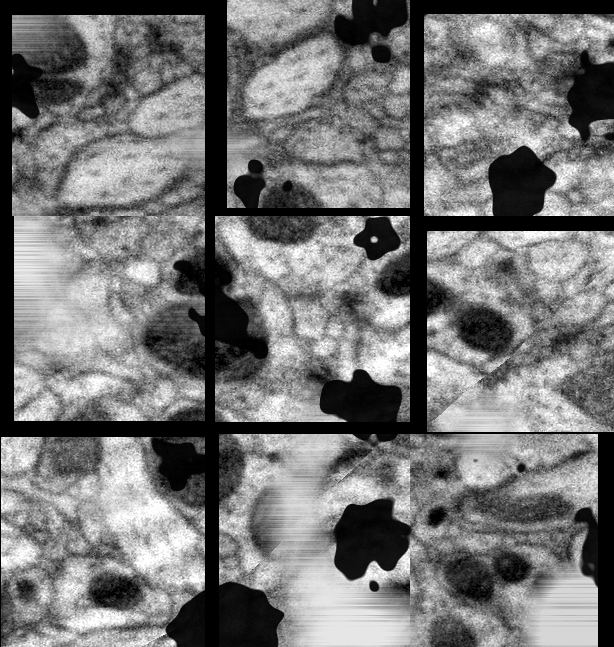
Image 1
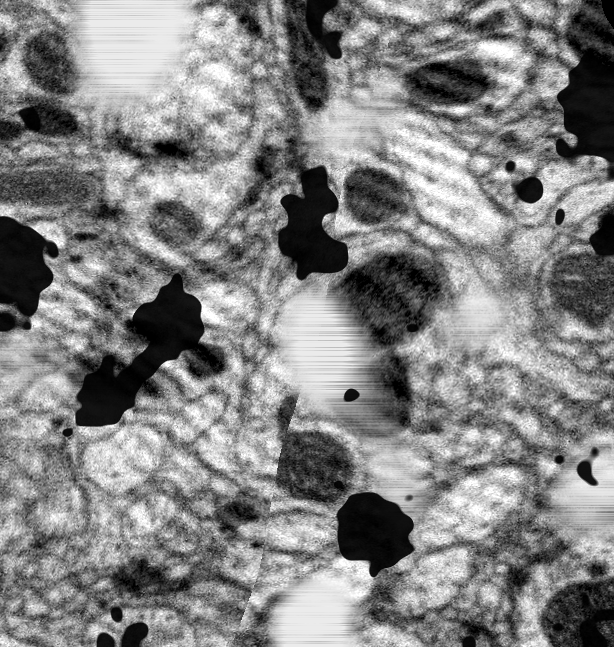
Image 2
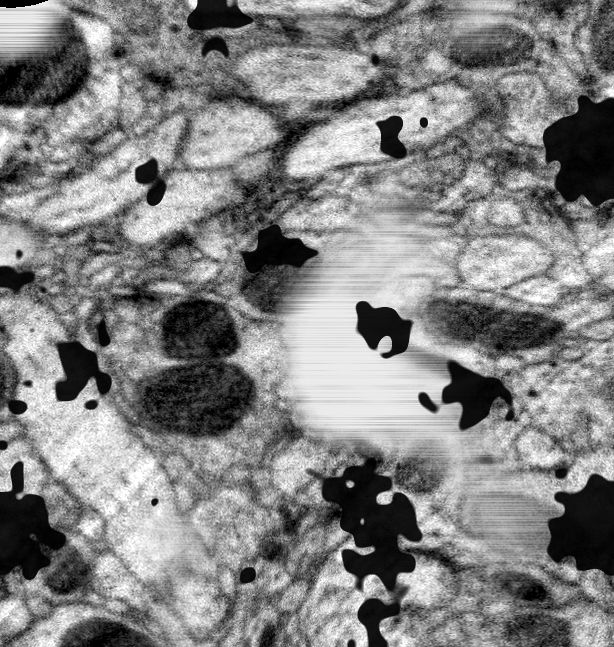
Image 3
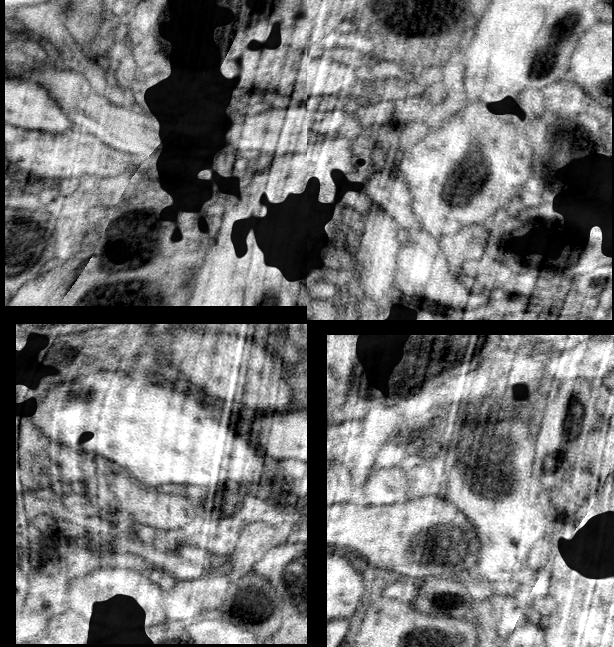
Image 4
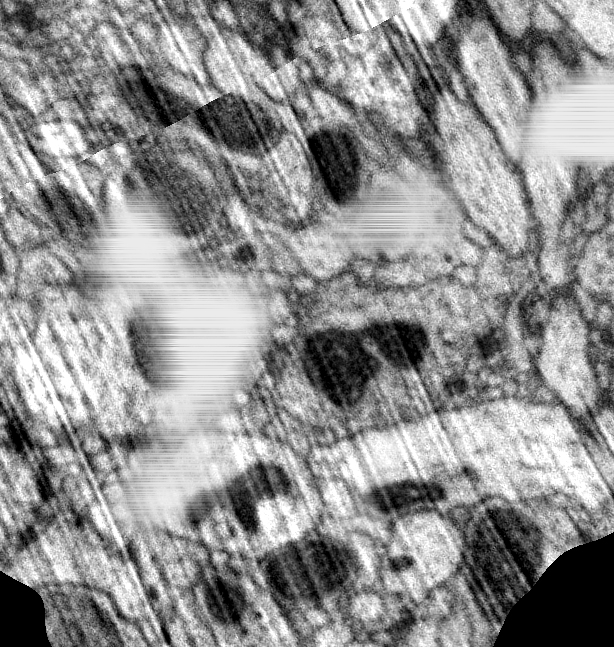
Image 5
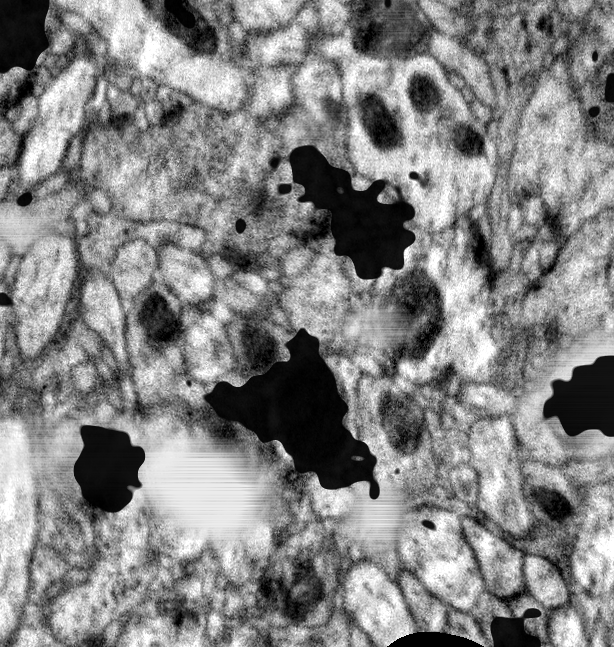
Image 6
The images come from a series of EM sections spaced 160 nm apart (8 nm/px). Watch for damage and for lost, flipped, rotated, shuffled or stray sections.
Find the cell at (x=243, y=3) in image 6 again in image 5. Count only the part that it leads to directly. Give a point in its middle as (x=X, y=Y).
(x=424, y=553)

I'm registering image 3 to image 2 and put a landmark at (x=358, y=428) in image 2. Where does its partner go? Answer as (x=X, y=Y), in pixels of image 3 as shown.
(x=224, y=313)

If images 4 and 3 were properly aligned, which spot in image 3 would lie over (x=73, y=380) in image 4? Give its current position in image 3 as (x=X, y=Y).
(x=484, y=71)

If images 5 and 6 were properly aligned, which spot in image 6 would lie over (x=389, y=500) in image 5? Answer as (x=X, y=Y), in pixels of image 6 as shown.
(x=290, y=64)

